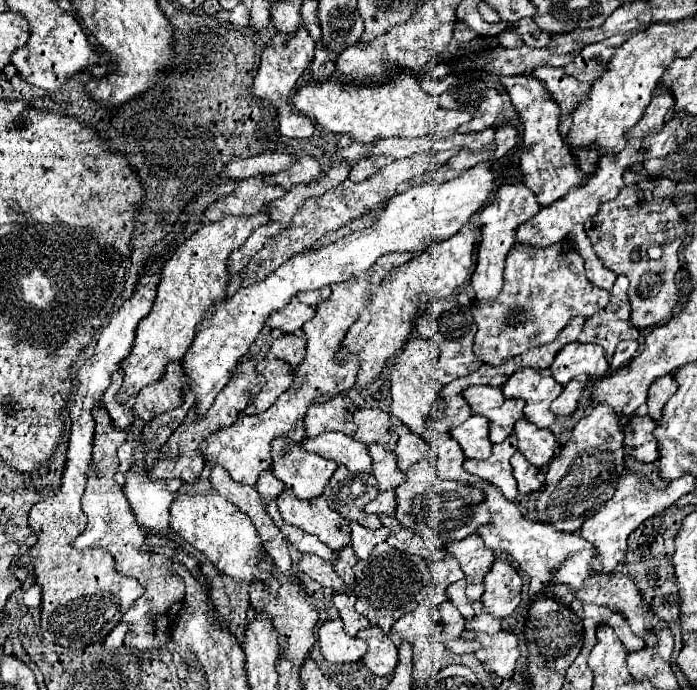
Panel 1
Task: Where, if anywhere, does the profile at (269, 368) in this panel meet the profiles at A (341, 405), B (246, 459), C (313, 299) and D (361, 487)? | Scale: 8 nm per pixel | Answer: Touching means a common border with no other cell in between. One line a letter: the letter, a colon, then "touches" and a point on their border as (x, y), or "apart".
A: apart
B: touches (270, 406)
C: apart
D: apart

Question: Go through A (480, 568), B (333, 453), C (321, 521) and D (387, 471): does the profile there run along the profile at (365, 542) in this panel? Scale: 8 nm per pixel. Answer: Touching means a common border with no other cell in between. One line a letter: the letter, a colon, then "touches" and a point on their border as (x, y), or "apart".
A: apart
B: apart
C: touches (350, 532)
D: apart

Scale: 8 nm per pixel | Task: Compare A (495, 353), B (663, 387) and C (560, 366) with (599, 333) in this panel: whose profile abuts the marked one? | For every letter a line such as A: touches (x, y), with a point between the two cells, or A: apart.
A: touches (603, 307)
B: apart
C: touches (596, 343)

